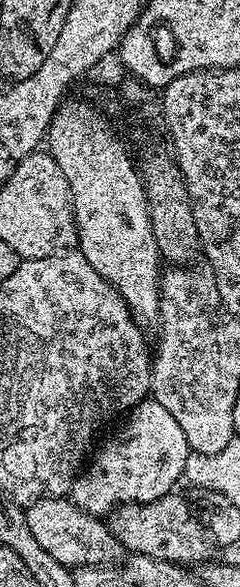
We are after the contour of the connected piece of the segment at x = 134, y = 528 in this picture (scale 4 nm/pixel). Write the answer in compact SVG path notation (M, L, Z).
M170 493L150 503L122 503L112 512L108 525L126 552L180 565L200 565L210 558L211 539L204 522L177 494Z

